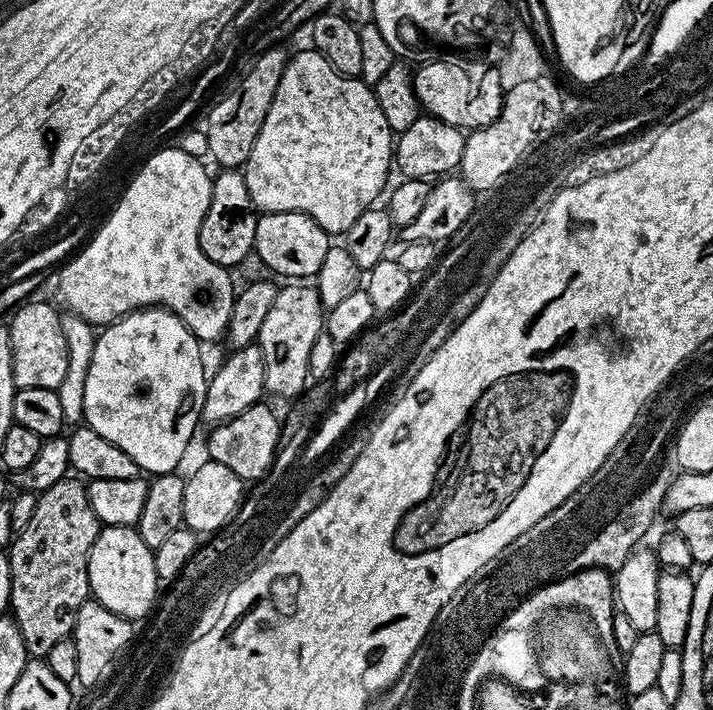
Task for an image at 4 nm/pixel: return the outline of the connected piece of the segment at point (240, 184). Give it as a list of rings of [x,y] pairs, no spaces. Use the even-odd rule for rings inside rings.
[[[225,168],[217,173],[212,176],[210,210],[206,210],[206,218],[202,218],[200,245],[210,262],[218,262],[218,266],[232,270],[255,249],[258,210],[252,205],[250,190],[246,190],[243,171]]]

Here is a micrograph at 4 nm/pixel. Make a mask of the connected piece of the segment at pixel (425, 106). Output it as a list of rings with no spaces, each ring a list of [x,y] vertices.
[[[447,58],[424,62],[414,72],[416,99],[419,107],[429,116],[454,125],[461,130],[475,130],[492,124],[504,104],[505,85],[500,85],[500,76],[496,70],[483,72],[476,68],[472,76],[460,64],[451,64]]]

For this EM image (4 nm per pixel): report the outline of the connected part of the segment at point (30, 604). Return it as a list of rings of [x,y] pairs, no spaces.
[[[79,479],[76,480],[56,480],[44,493],[41,491],[37,495],[30,522],[25,528],[19,529],[8,552],[8,565],[12,571],[10,612],[22,634],[28,655],[32,658],[47,657],[48,651],[56,643],[71,637],[78,610],[90,596],[88,555],[102,525],[94,514],[94,506],[90,506],[87,487]]]

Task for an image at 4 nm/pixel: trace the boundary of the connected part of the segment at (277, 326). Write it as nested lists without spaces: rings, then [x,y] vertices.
[[[292,282],[289,288],[281,287],[274,298],[274,306],[270,306],[270,314],[266,314],[266,322],[262,322],[262,330],[258,343],[262,350],[262,358],[266,366],[265,389],[276,396],[295,398],[304,391],[309,383],[308,363],[310,349],[314,347],[314,338],[326,328],[326,309],[316,293],[315,287],[304,282]]]

